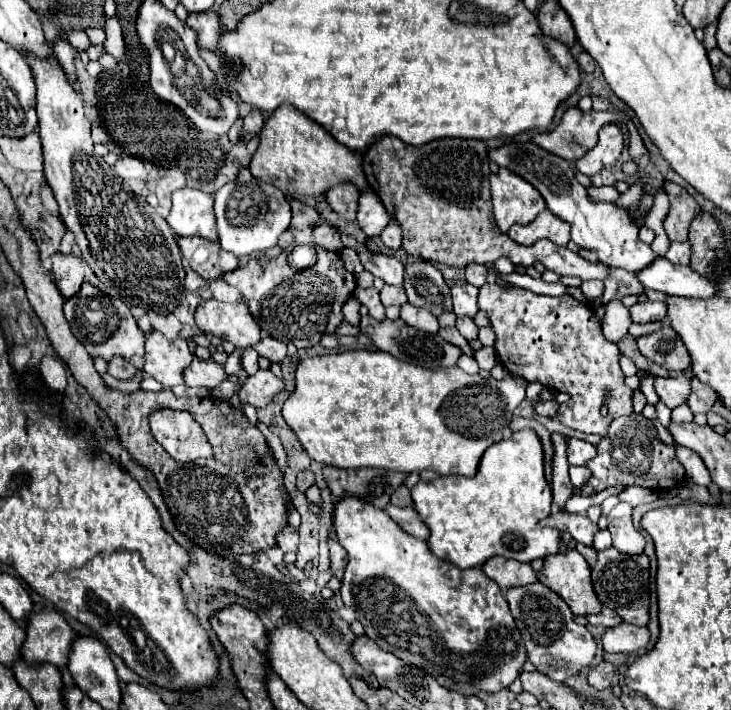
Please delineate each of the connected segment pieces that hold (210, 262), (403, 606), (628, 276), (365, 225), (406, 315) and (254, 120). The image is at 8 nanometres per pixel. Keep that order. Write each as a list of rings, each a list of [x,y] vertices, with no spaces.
[[[177,236],[177,244],[185,260],[189,260],[189,266],[205,280],[221,278],[225,272],[233,272],[239,266],[239,258],[235,254],[221,250],[219,244],[204,238]]]
[[[351,496],[341,498],[333,506],[333,530],[337,542],[349,554],[339,590],[341,598],[345,606],[355,610],[365,634],[385,652],[427,670],[439,680],[441,686],[459,694],[497,692],[507,688],[519,676],[527,654],[497,582],[485,578],[479,568],[463,570],[437,558],[423,540],[401,530],[385,510],[373,508],[367,502],[357,502],[357,498]]]
[[[609,268],[607,276],[605,276],[605,292],[601,296],[603,304],[621,298],[625,294],[641,294],[643,286],[641,282],[635,278],[633,272],[625,272],[621,268]]]
[[[367,188],[359,198],[359,212],[357,212],[357,222],[361,224],[363,232],[369,238],[375,238],[389,224],[389,220],[391,216],[387,214],[379,196],[371,188]]]
[[[405,302],[401,306],[401,320],[409,322],[409,326],[413,326],[417,330],[425,330],[429,334],[435,334],[439,330],[437,318],[429,310],[421,310],[409,302]]]
[[[251,110],[251,114],[247,114],[245,116],[245,120],[243,120],[243,134],[241,134],[241,138],[247,134],[247,136],[253,136],[253,134],[257,134],[259,130],[261,130],[261,126],[263,126],[263,122],[265,122],[265,114],[261,112],[261,110]]]

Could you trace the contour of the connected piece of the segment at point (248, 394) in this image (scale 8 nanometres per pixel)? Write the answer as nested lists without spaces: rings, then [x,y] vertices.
[[[259,370],[255,376],[249,376],[245,386],[239,390],[239,400],[243,404],[251,404],[255,408],[263,408],[281,390],[283,390],[283,382],[277,380],[271,370]]]

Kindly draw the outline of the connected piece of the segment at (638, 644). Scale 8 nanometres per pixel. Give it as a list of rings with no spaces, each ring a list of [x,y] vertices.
[[[623,622],[621,626],[609,628],[603,634],[603,650],[611,654],[633,654],[643,650],[651,640],[651,632],[647,628],[639,628]]]

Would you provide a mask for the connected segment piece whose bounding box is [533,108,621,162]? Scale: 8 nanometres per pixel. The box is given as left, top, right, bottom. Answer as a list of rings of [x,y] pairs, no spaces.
[[[567,108],[561,124],[551,132],[541,132],[533,136],[533,142],[563,160],[575,162],[583,158],[599,140],[599,130],[607,122],[619,122],[617,112],[581,112],[579,108]]]

